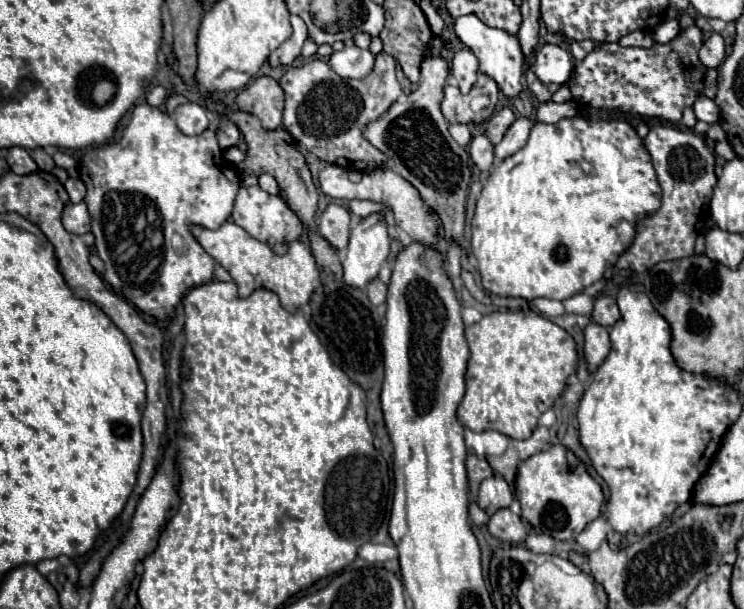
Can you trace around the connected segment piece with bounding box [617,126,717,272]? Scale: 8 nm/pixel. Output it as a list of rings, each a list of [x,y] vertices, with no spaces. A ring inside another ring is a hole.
[[[653,126],[649,130],[649,134],[645,136],[643,144],[645,144],[647,152],[651,154],[651,162],[653,162],[653,168],[657,172],[657,180],[659,180],[661,190],[663,190],[663,198],[661,198],[661,208],[657,212],[641,218],[637,222],[637,234],[635,234],[633,244],[617,260],[617,268],[631,268],[635,272],[649,270],[657,262],[689,258],[689,256],[695,254],[695,250],[693,250],[695,238],[701,232],[705,220],[709,218],[709,200],[711,200],[715,182],[717,182],[717,176],[715,176],[715,156],[707,148],[703,136],[699,136],[695,132],[679,130],[677,126]]]

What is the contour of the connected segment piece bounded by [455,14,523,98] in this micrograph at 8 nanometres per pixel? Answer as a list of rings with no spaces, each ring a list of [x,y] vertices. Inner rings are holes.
[[[461,16],[455,20],[455,32],[459,36],[459,40],[469,46],[473,50],[473,54],[479,60],[479,72],[487,74],[489,78],[493,78],[499,86],[499,90],[507,96],[507,98],[515,98],[519,96],[519,92],[523,90],[521,78],[523,78],[523,52],[519,48],[517,36],[511,36],[503,30],[497,28],[489,28],[485,26],[477,16]]]

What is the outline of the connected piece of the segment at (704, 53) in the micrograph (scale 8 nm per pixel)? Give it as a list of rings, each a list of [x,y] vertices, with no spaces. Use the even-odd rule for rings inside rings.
[[[711,34],[703,42],[703,48],[699,50],[699,60],[707,68],[719,68],[721,66],[721,62],[725,60],[725,44],[723,44],[721,34]]]

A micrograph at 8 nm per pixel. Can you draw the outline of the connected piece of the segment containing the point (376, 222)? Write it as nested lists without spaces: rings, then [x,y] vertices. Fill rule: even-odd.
[[[379,214],[363,218],[353,230],[343,260],[343,280],[353,288],[365,288],[389,256],[387,224]]]

